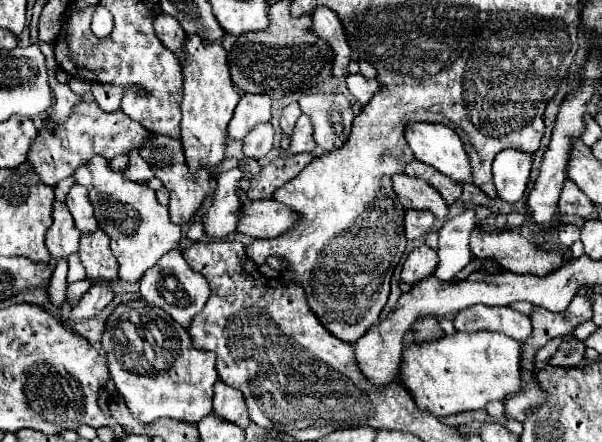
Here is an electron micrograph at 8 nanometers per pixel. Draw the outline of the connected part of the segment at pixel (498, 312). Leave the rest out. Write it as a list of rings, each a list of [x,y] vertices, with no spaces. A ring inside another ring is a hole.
[[[469,306],[465,310],[459,310],[459,314],[453,320],[455,330],[459,332],[477,332],[477,330],[489,330],[489,332],[501,332],[509,338],[515,338],[517,342],[525,342],[531,334],[531,320],[527,314],[521,314],[507,306]]]

